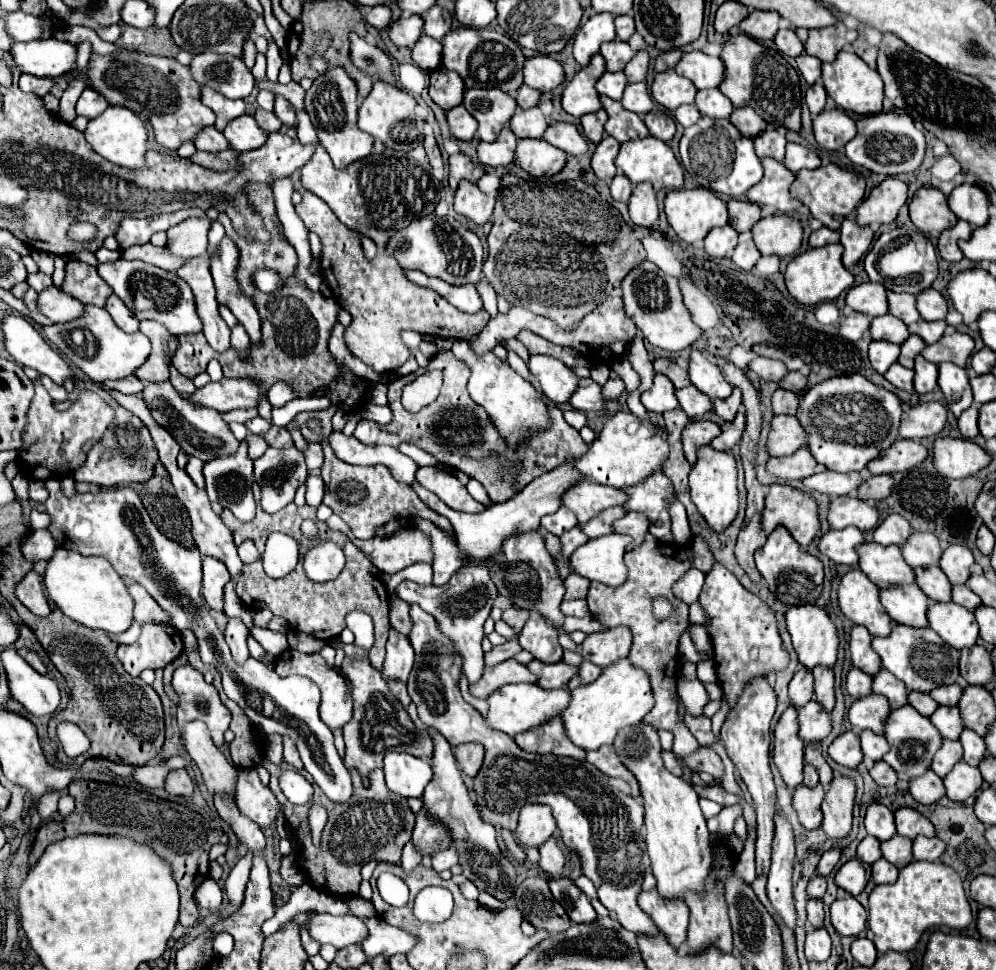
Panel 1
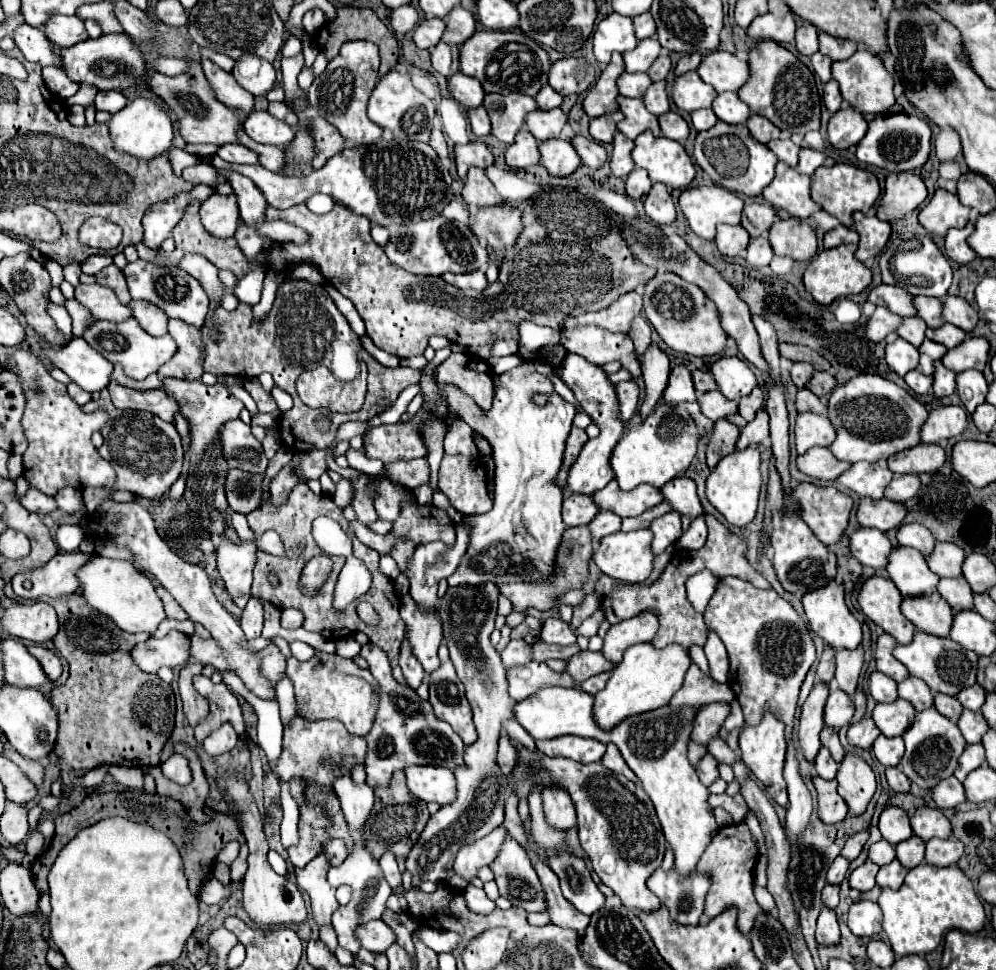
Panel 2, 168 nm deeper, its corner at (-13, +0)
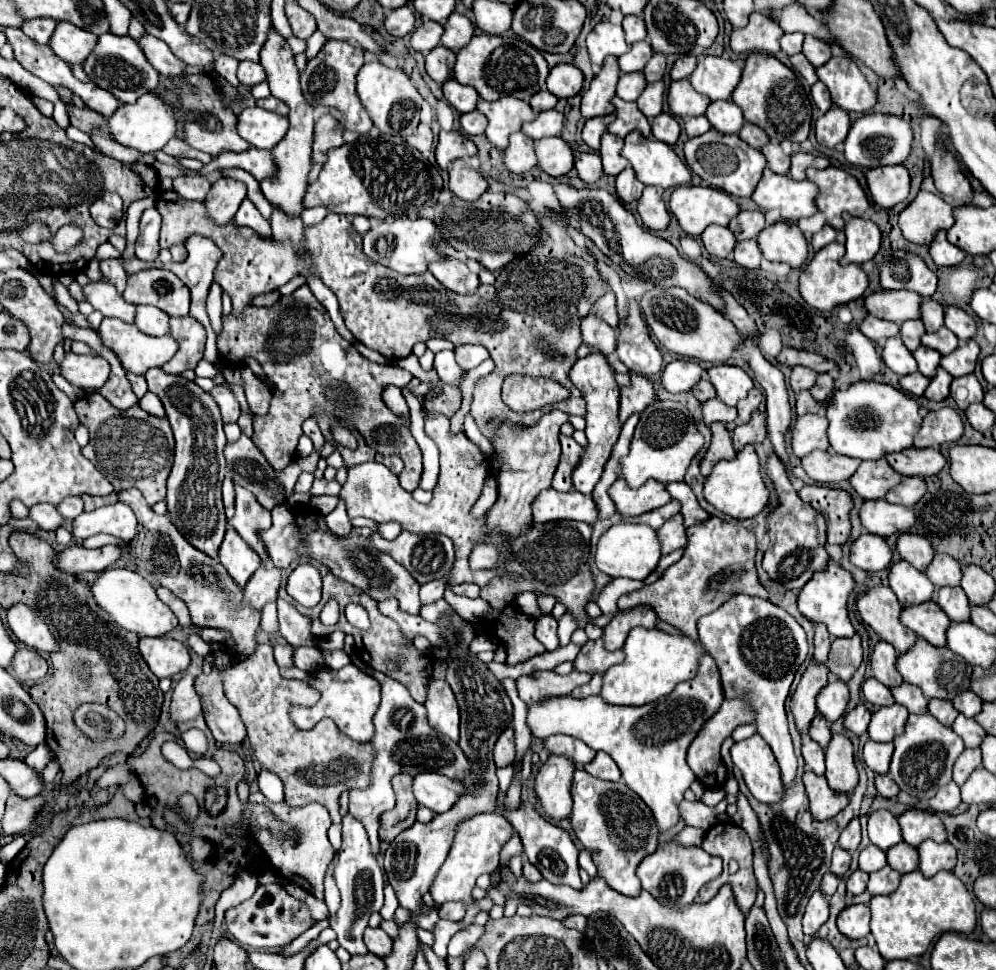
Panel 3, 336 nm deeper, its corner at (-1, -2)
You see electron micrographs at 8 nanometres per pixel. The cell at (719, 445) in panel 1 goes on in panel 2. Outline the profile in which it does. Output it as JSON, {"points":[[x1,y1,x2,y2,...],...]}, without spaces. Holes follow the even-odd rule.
{"points":[[761,408,755,416,753,422,749,422,743,430,741,430,741,436,735,444,737,450,743,450,747,446,757,446,761,442,765,442,769,438,769,416,767,412]]}

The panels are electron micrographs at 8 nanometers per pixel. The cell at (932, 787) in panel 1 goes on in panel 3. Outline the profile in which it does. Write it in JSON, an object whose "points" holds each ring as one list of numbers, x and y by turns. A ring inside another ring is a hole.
{"points":[[955,782,939,788,939,792,929,800,929,806,933,812,953,812,961,804,959,786]]}

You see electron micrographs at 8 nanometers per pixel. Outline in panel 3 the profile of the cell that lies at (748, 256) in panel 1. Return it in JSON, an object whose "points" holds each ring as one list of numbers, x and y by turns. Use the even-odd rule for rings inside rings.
{"points":[[757,240,737,242,737,246,735,246,735,262,739,266,743,266,743,268,759,268,761,250,757,246]]}

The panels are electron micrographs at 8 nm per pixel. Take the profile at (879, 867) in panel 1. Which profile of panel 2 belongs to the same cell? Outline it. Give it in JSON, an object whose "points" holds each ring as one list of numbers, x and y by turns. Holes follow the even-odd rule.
{"points":[[893,860,891,864,881,866,881,870,879,870,879,874,877,874,877,884,879,884,881,888,889,886,889,888,897,890,897,888,901,888,907,872,909,872,909,870,907,870,905,866,901,866,899,860]]}

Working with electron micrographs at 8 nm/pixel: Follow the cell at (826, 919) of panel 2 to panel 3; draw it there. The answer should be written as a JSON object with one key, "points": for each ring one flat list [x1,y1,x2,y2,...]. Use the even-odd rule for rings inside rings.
{"points":[[815,890,809,898,805,916,803,916,803,932,807,936,815,936,815,932,827,922,829,918,829,902,821,890]]}

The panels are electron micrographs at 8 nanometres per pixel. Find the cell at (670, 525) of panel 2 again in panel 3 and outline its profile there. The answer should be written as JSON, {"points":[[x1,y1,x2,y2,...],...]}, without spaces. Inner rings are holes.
{"points":[[681,514,673,516,671,520,667,520,659,530,659,540,661,540,661,550,663,554,671,554,675,550,685,550,687,544,687,534,685,534,685,526,681,520]]}

